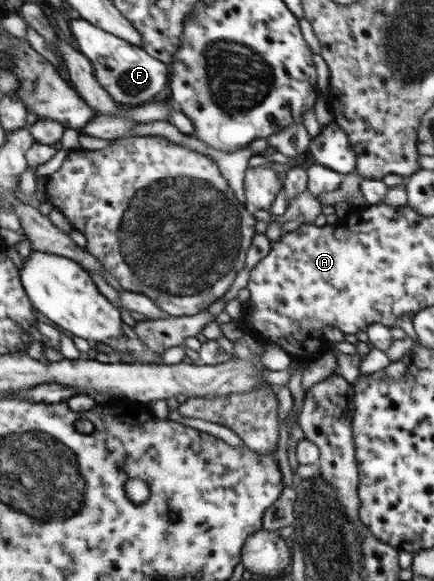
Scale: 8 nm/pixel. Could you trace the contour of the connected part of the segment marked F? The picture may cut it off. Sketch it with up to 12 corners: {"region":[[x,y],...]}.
{"region":[[67,19],[98,80],[119,103],[147,104],[171,67],[147,49]]}

